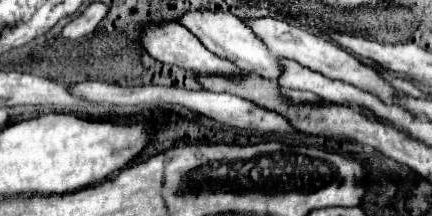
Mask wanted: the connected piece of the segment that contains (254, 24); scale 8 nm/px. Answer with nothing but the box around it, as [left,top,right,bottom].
[241,16,397,104]

